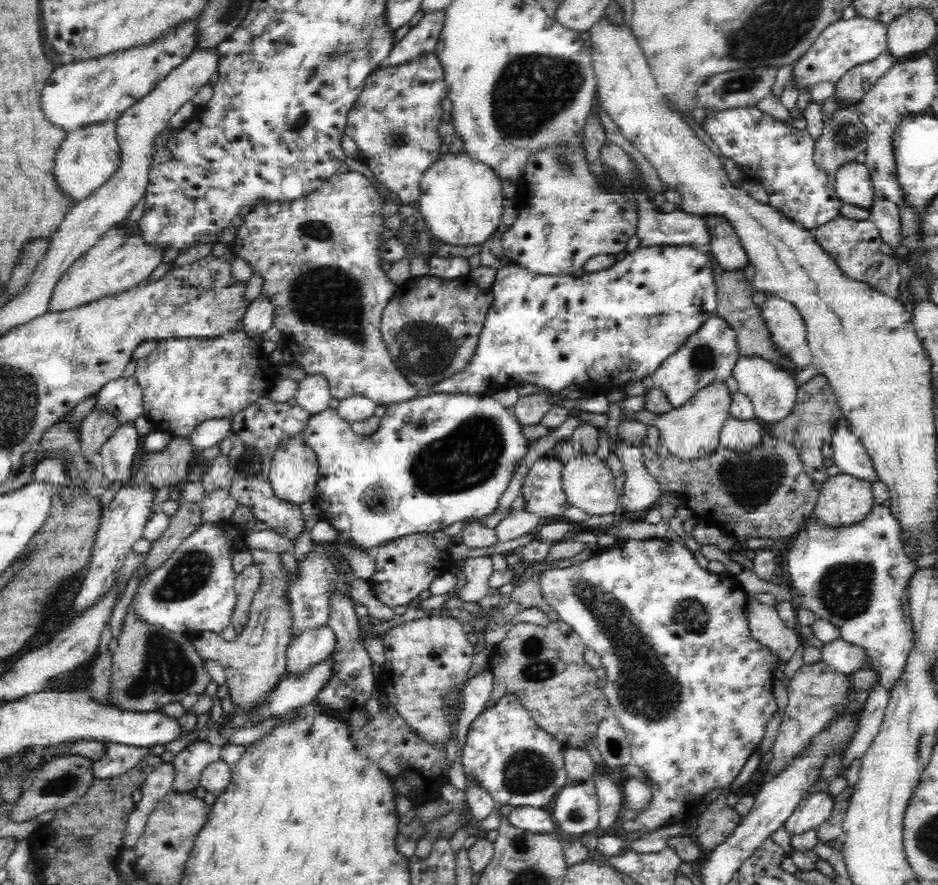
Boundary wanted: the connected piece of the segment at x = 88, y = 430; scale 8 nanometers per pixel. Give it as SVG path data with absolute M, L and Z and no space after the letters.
M92 411L81 422L80 446L84 457L90 462L93 455L98 455L104 443L114 434L119 427L114 416L100 411Z

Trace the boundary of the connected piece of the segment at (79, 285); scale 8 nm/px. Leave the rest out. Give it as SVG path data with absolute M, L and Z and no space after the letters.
M136 223L115 226L104 233L86 254L76 260L62 275L48 300L48 311L69 311L90 304L104 297L113 297L141 280L151 278L151 274L161 264L164 251L160 247L150 247L143 240L143 232Z

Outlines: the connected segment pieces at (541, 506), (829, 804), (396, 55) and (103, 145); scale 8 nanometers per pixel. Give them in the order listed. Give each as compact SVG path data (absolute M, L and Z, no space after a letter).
M557 454L543 455L531 464L520 488L520 496L524 500L524 511L538 515L542 522L564 516L565 510L572 504L569 504L563 489L562 470L564 470L563 464L559 461Z
M827 792L805 795L796 811L785 821L786 832L794 836L820 827L831 816L835 802Z
M444 11L425 14L421 20L395 44L389 55L378 64L378 69L401 65L406 61L434 53L444 24Z
M113 120L88 125L67 133L54 156L54 179L71 200L85 200L98 188L106 184L120 165L121 152L118 149L117 124Z

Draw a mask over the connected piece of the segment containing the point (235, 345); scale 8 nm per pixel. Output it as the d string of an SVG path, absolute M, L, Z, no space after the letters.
M240 330L210 339L162 340L147 357L137 362L134 377L142 389L144 415L150 419L152 430L170 433L174 437L188 437L205 420L232 420L242 408L268 396L279 378L277 367L256 342L256 337Z

